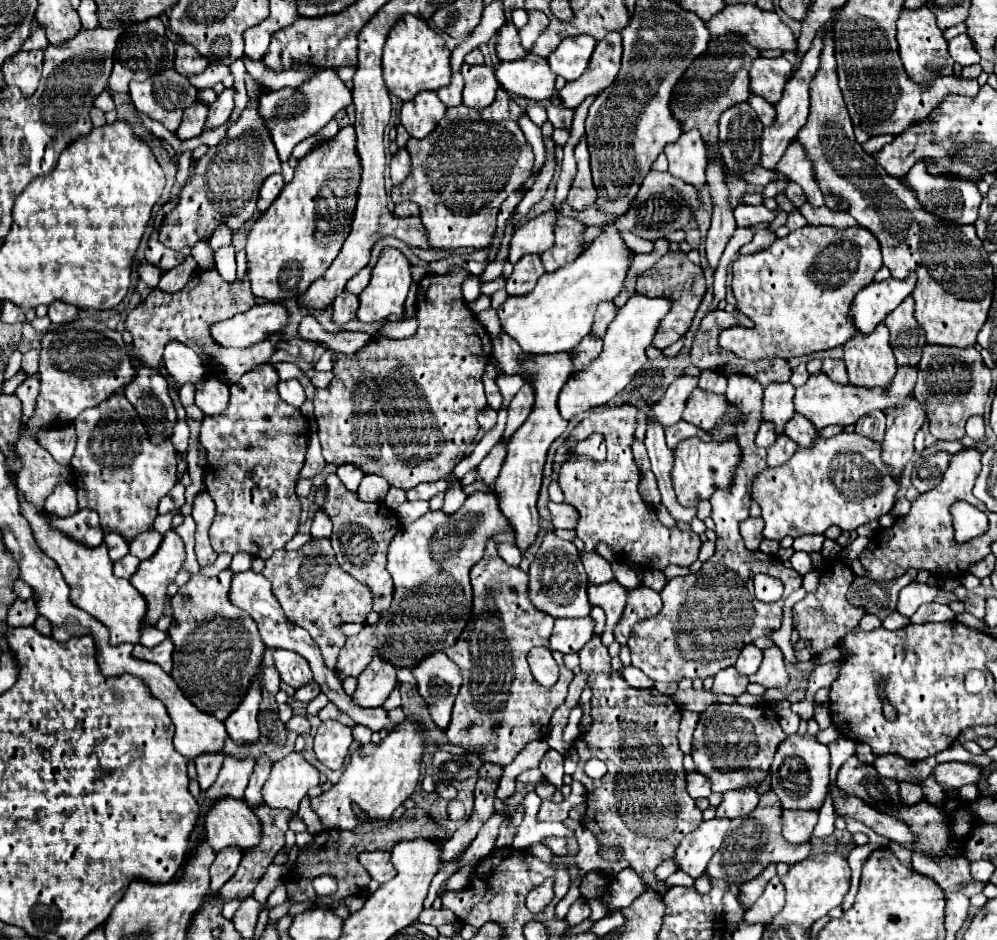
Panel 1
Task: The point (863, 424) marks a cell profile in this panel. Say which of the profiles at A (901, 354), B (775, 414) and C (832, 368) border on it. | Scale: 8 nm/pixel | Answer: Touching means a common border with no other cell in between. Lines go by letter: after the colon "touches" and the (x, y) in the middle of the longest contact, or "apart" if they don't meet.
A: apart
B: apart
C: apart

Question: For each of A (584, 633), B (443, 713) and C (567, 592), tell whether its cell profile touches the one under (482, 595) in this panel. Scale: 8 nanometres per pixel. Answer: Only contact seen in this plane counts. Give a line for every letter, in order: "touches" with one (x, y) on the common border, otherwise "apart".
A: touches (551, 634)
B: touches (460, 685)
C: touches (531, 600)

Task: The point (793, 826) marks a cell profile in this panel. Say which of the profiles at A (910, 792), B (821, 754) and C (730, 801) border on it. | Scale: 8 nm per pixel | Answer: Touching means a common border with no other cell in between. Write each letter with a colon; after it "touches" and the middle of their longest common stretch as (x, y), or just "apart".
A: apart
B: touches (800, 809)
C: apart

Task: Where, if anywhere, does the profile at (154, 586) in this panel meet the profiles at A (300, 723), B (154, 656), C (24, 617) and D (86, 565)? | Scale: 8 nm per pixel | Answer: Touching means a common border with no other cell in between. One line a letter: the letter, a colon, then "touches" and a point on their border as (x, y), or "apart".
A: apart
B: apart
C: apart
D: touches (143, 599)

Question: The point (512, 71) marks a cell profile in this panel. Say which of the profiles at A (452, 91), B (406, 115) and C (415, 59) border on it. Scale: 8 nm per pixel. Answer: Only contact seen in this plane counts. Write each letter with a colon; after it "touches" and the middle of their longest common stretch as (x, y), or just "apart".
A: apart
B: apart
C: apart

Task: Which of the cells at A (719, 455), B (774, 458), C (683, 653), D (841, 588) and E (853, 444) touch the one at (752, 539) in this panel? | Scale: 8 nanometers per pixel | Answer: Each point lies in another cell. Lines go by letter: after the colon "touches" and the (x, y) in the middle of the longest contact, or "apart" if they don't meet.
A: apart
B: apart
C: touches (742, 537)
D: apart
E: touches (763, 526)

